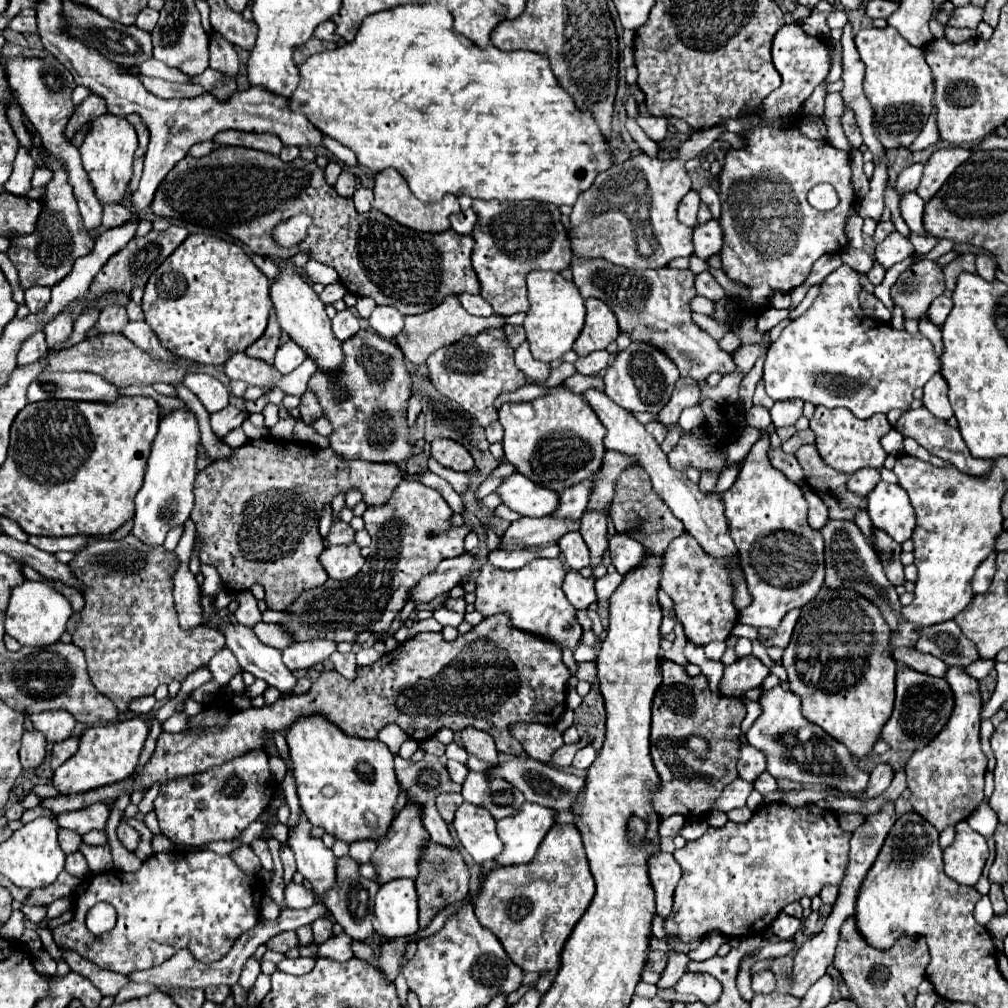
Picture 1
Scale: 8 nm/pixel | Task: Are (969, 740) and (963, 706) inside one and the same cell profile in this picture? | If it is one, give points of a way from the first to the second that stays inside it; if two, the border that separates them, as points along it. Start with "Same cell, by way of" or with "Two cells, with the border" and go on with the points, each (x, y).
Same cell, by way of (971, 737), (968, 728)

